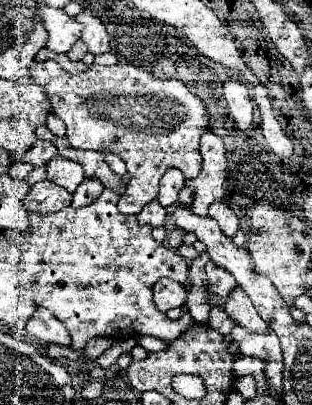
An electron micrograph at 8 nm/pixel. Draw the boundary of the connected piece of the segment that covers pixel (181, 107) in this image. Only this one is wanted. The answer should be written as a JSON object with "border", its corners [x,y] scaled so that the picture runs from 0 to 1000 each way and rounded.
{"border":[[[109,153],[96,163],[103,198],[147,227],[167,277],[212,306],[212,341],[237,365],[321,370],[340,380],[372,380],[404,400],[404,420],[417,430],[417,449],[404,474],[378,494],[378,519],[404,533],[449,528],[449,519],[500,489],[506,449],[526,435],[532,415],[558,410],[583,420],[590,435],[628,435],[641,415],[641,375],[635,346],[654,321],[667,321],[667,272],[647,247],[615,232],[596,207],[564,193],[500,193],[481,178],[429,163],[429,158],[365,158],[365,163],[288,163],[263,183],[218,183],[192,168],[186,153]]]}

